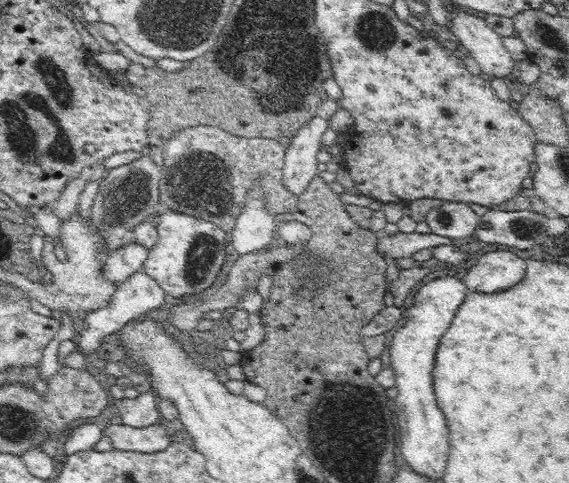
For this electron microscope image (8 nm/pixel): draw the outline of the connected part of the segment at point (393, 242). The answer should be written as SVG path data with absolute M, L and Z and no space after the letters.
M399 232L394 236L385 236L382 233L378 237L378 244L376 249L378 253L389 255L393 259L400 257L411 257L413 253L421 251L421 249L431 249L437 247L445 240L440 235L434 233L405 233Z

